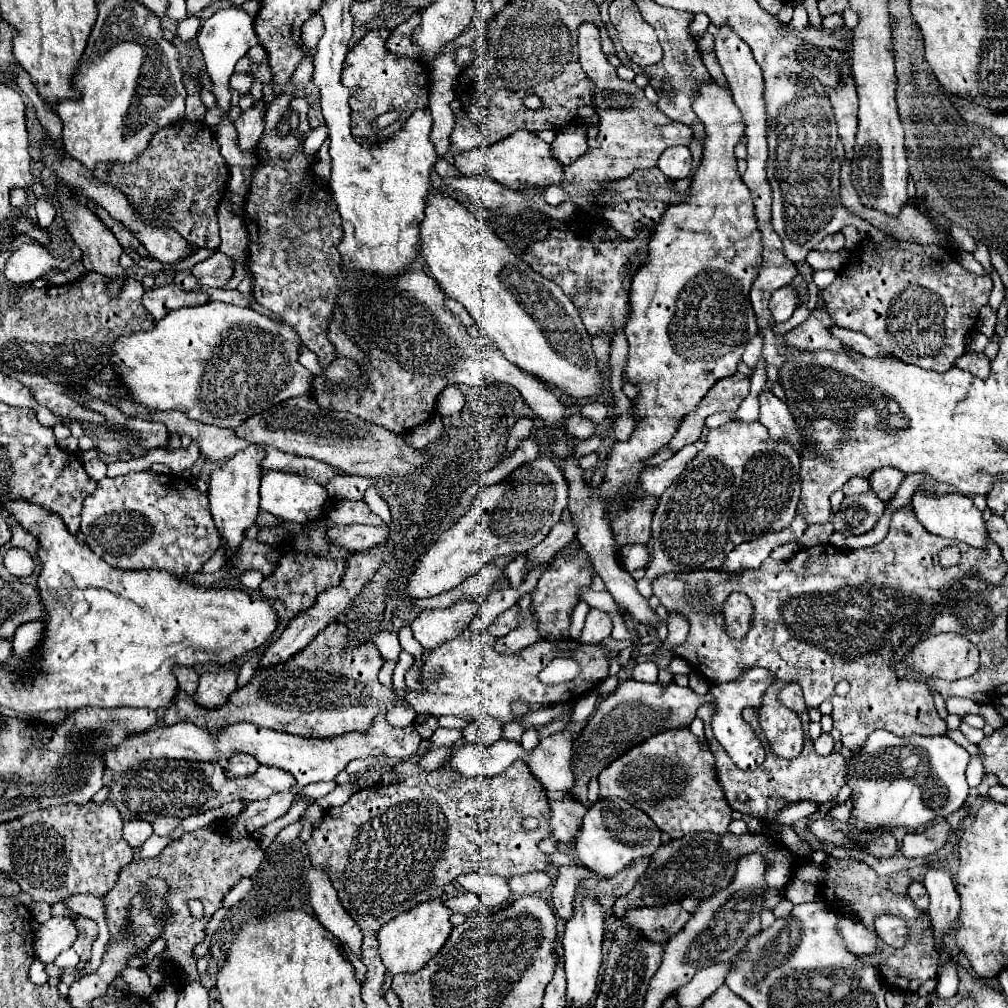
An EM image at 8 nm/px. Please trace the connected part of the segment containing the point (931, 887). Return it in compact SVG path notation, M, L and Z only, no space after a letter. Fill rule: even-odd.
M945 865L929 867L923 885L927 887L931 897L929 915L935 929L935 937L943 939L947 931L953 927L953 923L957 921L957 913L959 913L959 895L955 891L951 871Z

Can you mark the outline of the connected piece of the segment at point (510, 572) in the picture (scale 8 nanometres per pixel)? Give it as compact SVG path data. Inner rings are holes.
M523 553L523 555L515 557L515 559L503 569L505 575L509 577L509 583L511 583L513 589L521 587L521 583L525 581L525 569L527 569L529 561L531 561L531 559L529 559L529 553Z

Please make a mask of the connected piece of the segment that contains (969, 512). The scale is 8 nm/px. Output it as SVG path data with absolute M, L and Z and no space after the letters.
M915 493L911 499L913 511L917 515L917 519L925 525L925 529L929 533L947 537L947 539L955 539L973 547L985 547L989 543L989 533L987 533L987 525L983 521L983 513L973 505L971 499L967 499L961 493L949 493L949 495L931 495L931 493Z

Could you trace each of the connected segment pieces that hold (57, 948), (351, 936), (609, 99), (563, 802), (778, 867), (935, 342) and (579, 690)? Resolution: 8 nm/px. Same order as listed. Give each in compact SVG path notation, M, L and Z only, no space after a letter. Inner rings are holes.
M51 917L39 925L39 931L33 939L35 957L43 963L53 963L55 957L69 949L77 939L79 931L69 917Z
M311 867L309 873L309 903L315 911L315 917L323 927L327 927L337 939L345 943L345 949L359 953L361 949L361 931L351 915L341 907L337 891L327 877L325 867Z
M583 23L577 29L579 39L579 63L587 77L595 83L595 99L593 105L599 113L599 135L597 135L597 149L589 149L583 157L579 157L573 165L565 167L561 187L571 195L583 195L585 191L597 191L599 183L621 179L633 173L633 169L647 169L655 167L657 159L663 149L671 145L689 145L693 139L691 127L677 123L665 117L657 105L653 105L645 95L643 89L637 87L633 81L617 79L615 67L609 65L605 53L601 51L599 31L593 23Z
M563 795L559 801L549 801L551 813L549 813L549 827L551 837L557 839L559 845L569 845L575 841L583 815L587 813L587 807L573 801L573 797Z
M709 831L689 833L681 839L671 839L669 843L663 843L649 861L645 875L639 877L639 881L627 895L615 899L611 911L617 919L623 919L625 913L635 907L657 907L687 897L697 899L713 897L713 893L725 889L733 881L739 857L749 853L761 853L765 857L765 881L769 889L785 887L787 881L793 879L795 869L799 865L797 853L787 849L787 845L775 837L767 837L761 833L745 833L745 835L733 835L733 833L715 835Z
M891 237L881 243L863 241L859 249L873 249L875 257L847 257L835 281L821 291L829 317L843 329L867 335L903 363L913 363L937 373L949 371L955 365L955 359L967 351L971 331L979 321L979 309L987 305L989 293L993 289L991 277L969 275L959 265L953 251L949 251L945 245L921 245L915 241L897 241Z
M464 631L455 639L445 642L445 645L437 649L429 649L423 653L423 677L419 683L423 685L421 691L405 691L405 705L411 707L417 715L457 715L467 719L469 723L483 719L483 717L495 717L501 721L501 725L507 725L513 721L511 713L511 703L517 699L523 699L531 705L553 705L553 703L565 703L569 701L569 687L571 687L571 699L577 699L591 691L601 679L609 675L609 659L605 651L597 645L583 645L583 649L573 649L581 647L579 641L575 639L559 639L559 641L547 641L539 639L533 643L533 647L525 647L517 653L503 655L495 651L497 637L493 637L487 631L473 633ZM555 657L569 657L581 663L581 673L567 683L559 683L553 687L547 687L537 679L537 673L549 665ZM433 671L441 671L441 675L433 677Z

